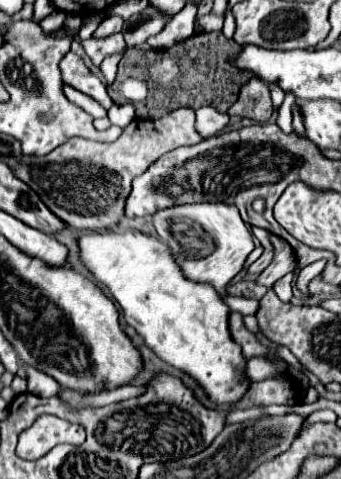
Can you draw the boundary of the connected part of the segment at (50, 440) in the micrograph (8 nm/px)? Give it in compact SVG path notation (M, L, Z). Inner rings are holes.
M42 414L18 438L18 456L28 458L28 460L38 460L48 450L52 450L56 444L80 446L84 438L86 434L82 426L60 420L58 416Z

